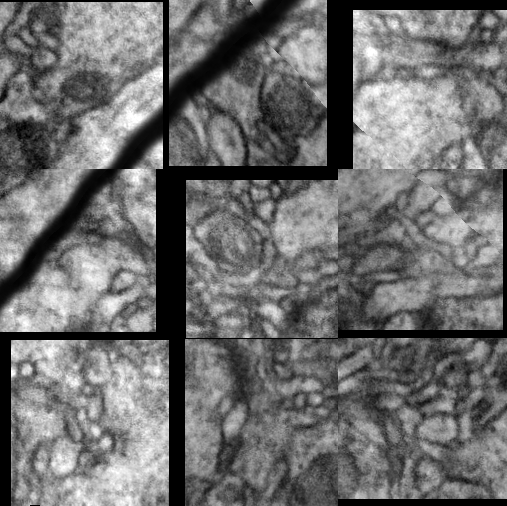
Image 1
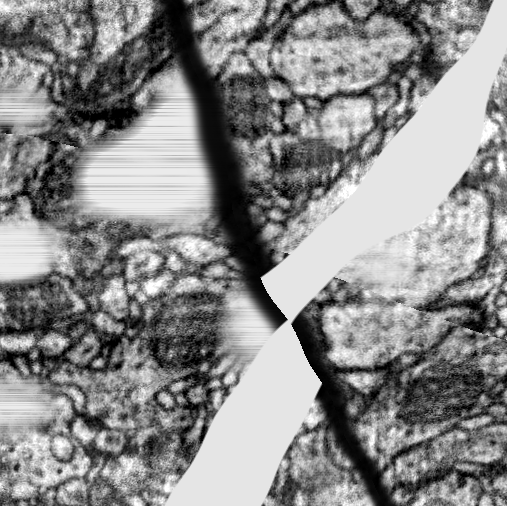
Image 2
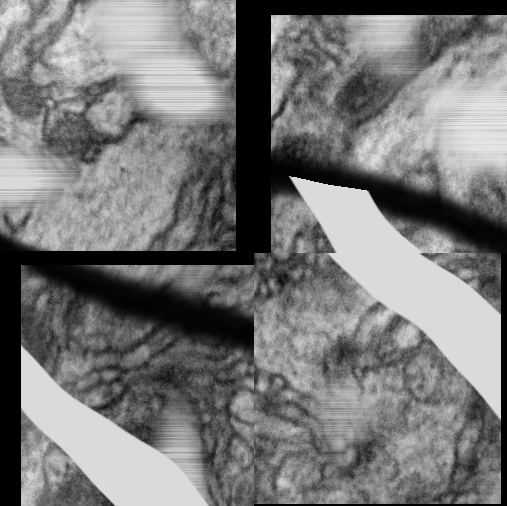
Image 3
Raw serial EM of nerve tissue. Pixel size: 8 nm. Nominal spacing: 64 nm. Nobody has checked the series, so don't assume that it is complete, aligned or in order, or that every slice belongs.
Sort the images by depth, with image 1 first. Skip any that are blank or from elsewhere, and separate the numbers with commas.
1, 3, 2

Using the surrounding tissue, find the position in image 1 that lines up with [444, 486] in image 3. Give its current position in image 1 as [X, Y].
[212, 466]

